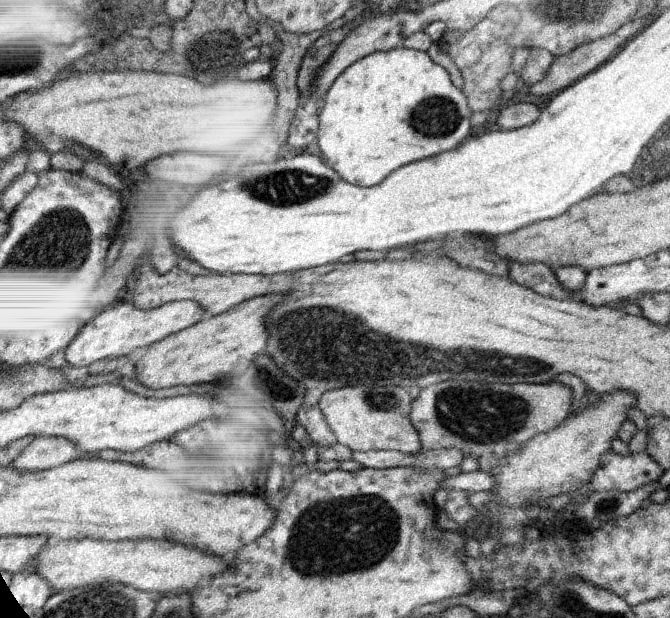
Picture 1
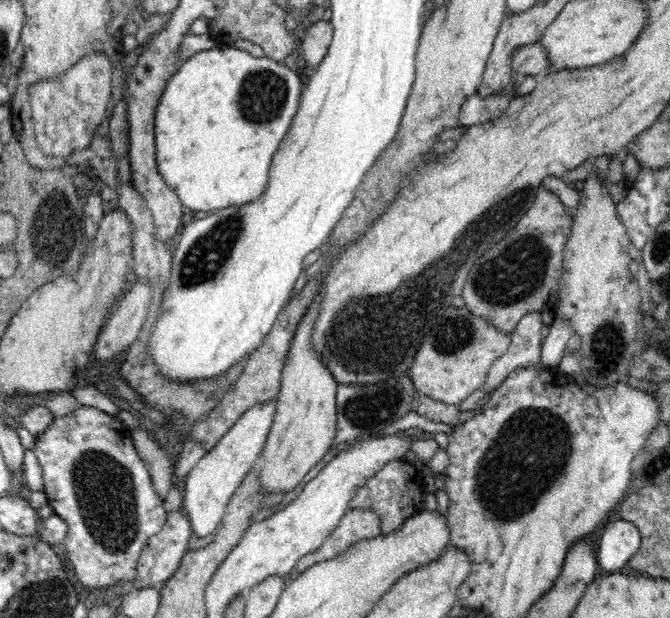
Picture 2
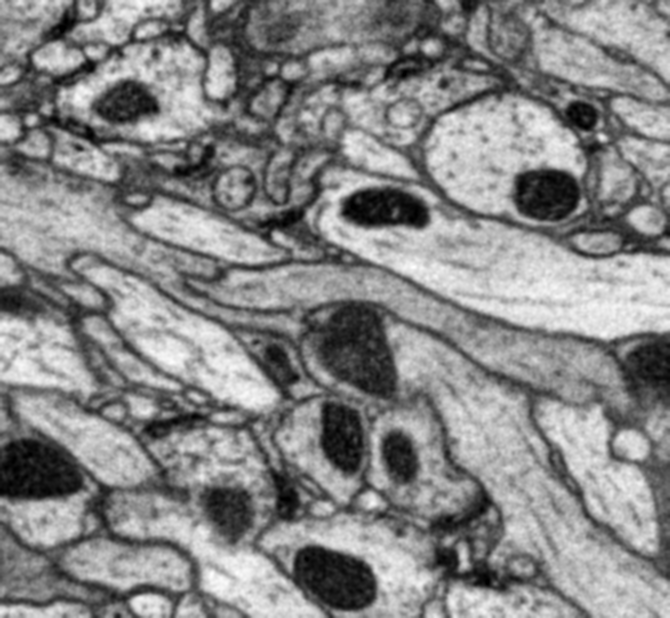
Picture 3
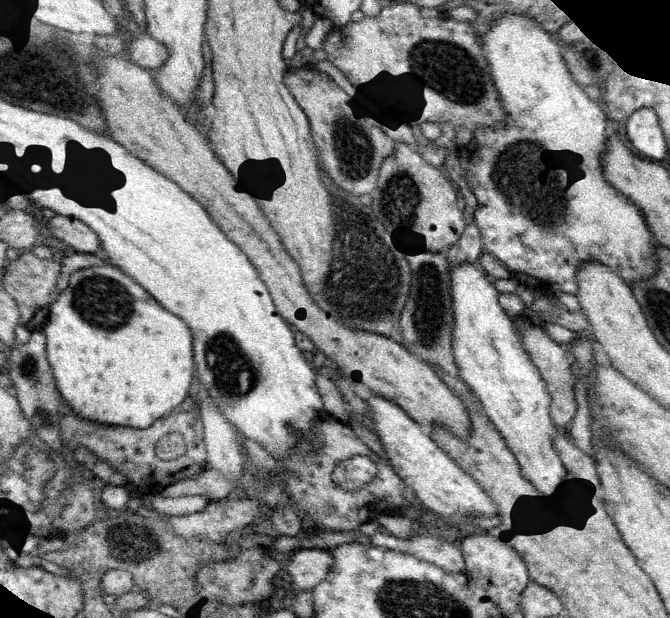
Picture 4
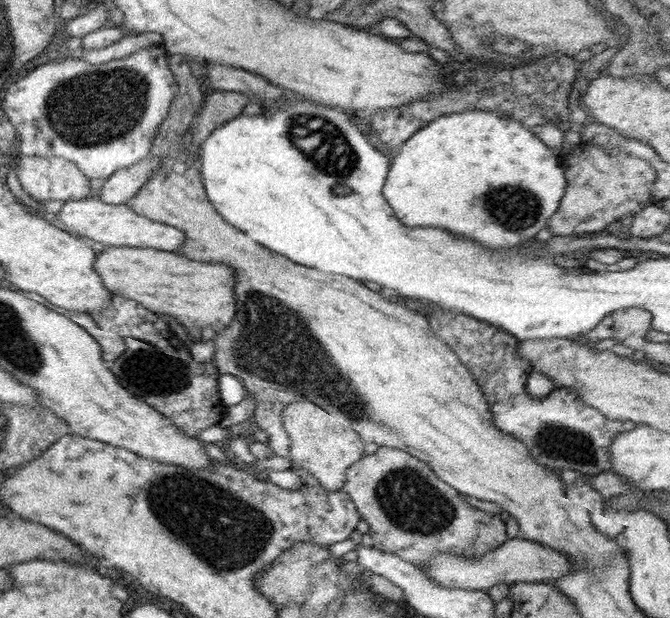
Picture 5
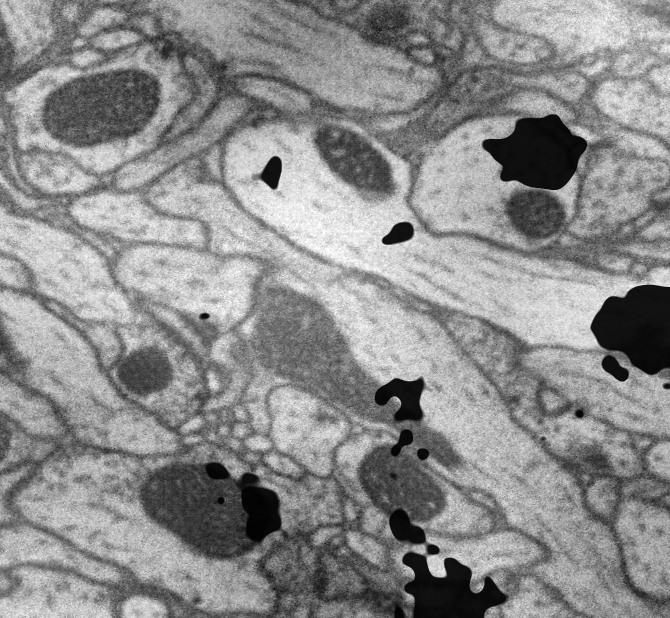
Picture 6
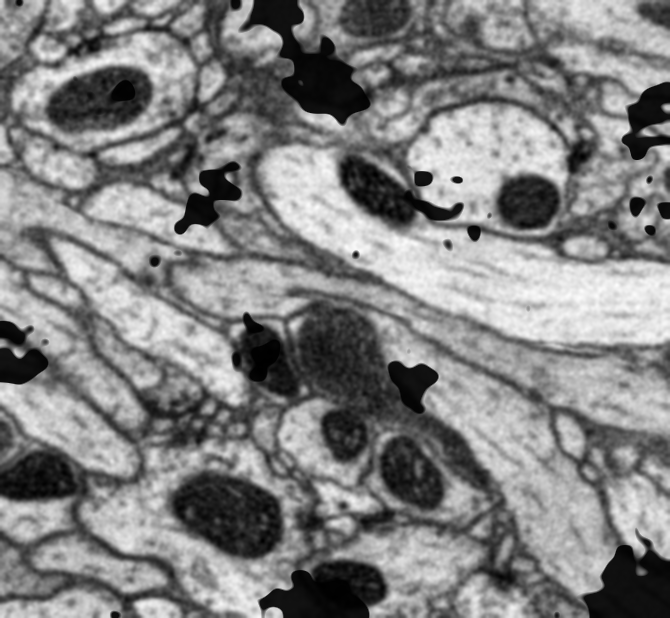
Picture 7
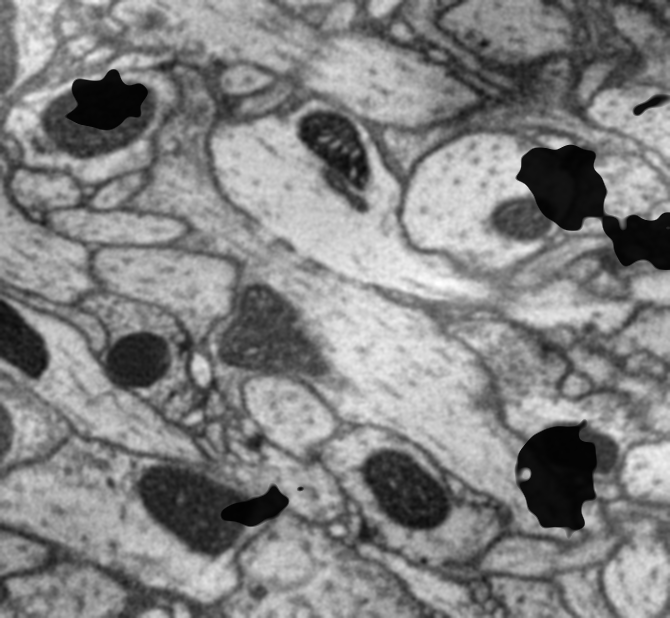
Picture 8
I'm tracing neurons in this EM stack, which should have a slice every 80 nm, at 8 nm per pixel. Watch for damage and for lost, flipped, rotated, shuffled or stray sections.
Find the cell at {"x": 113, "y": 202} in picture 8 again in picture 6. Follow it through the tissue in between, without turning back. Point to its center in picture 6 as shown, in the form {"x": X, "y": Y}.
{"x": 136, "y": 175}

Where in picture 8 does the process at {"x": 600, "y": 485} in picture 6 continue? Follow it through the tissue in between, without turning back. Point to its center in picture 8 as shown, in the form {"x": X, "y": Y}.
{"x": 588, "y": 513}

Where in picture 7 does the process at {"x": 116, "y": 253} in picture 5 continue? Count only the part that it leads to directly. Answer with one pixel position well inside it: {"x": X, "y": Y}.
{"x": 619, "y": 393}

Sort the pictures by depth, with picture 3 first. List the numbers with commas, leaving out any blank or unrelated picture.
3, 4, 7, 2, 1, 6, 5, 8

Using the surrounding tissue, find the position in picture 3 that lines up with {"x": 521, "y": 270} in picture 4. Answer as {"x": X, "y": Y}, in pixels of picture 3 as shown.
{"x": 197, "y": 430}

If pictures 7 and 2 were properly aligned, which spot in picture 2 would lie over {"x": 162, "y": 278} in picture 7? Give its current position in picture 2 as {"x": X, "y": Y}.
{"x": 277, "y": 486}

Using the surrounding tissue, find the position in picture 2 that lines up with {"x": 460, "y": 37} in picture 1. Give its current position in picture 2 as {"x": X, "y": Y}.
{"x": 224, "y": 17}

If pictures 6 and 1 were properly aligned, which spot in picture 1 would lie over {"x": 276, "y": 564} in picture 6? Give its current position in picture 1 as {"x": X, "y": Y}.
{"x": 424, "y": 541}

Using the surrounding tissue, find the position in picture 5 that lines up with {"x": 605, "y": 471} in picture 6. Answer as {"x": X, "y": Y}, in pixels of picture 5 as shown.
{"x": 587, "y": 462}

